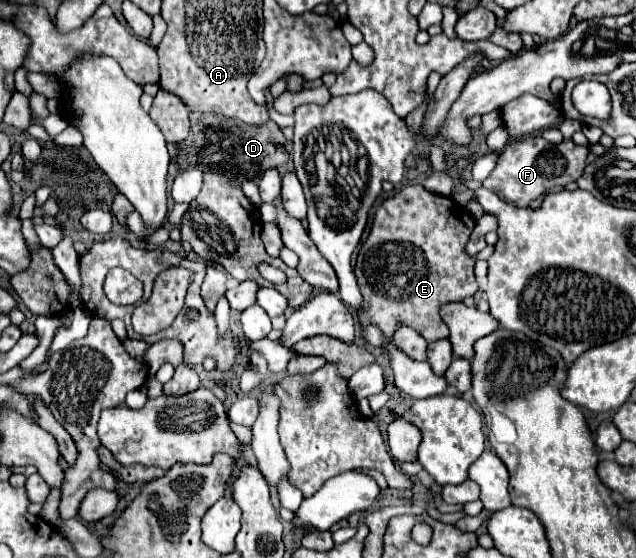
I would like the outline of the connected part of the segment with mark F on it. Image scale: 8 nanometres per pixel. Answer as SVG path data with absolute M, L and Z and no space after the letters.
M524 137L518 141L508 141L500 153L496 169L490 173L488 179L482 181L482 187L494 191L500 199L508 203L528 207L542 193L576 181L586 167L588 153L588 145L576 145L572 139L564 139L562 143L550 143L542 137Z

